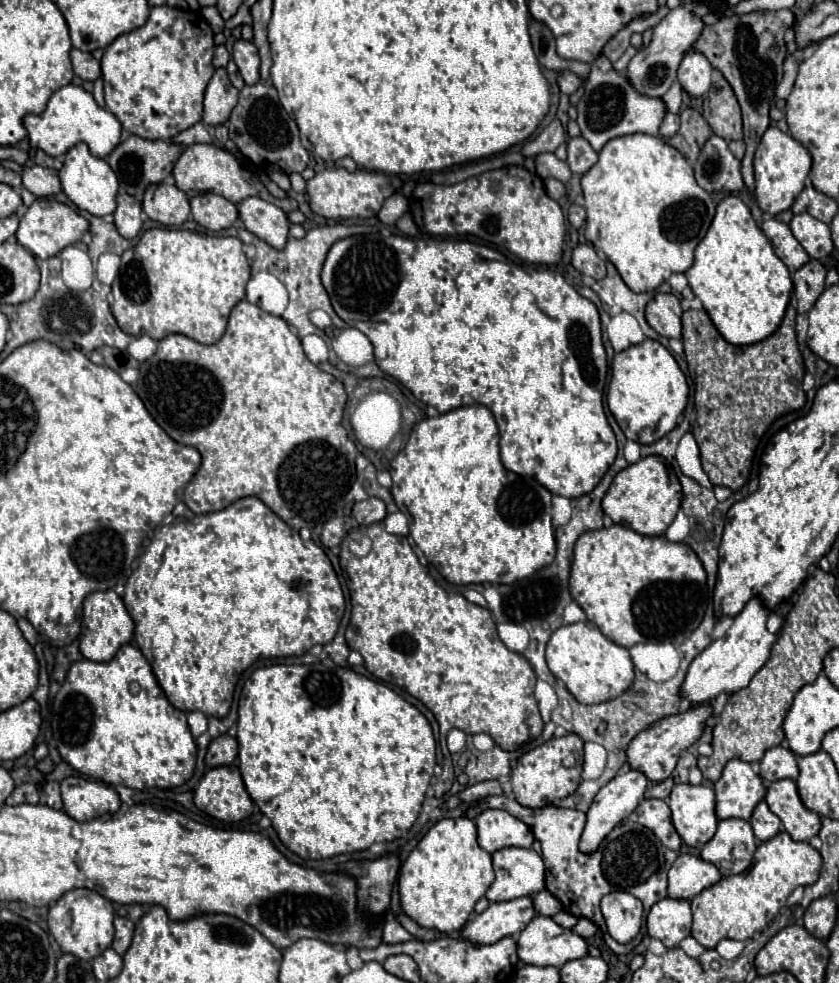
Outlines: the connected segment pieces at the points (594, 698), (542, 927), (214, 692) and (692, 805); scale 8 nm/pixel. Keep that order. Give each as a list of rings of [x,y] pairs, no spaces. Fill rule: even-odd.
[[[591,621],[561,625],[547,643],[547,665],[551,673],[565,683],[569,693],[583,705],[615,699],[633,683],[633,663],[629,651],[609,641]]]
[[[535,915],[517,937],[517,955],[527,965],[557,967],[587,955],[587,943],[571,929],[559,927],[551,917]]]
[[[243,497],[235,503],[231,503],[229,507],[215,511],[215,513],[205,513],[205,515],[195,515],[193,519],[183,519],[177,517],[173,519],[169,525],[161,525],[147,551],[139,557],[139,567],[131,573],[127,585],[125,585],[125,595],[123,595],[123,603],[129,611],[129,615],[133,617],[135,623],[135,641],[141,649],[141,653],[145,655],[145,659],[149,661],[161,689],[165,691],[167,699],[171,701],[171,705],[175,705],[181,711],[201,711],[205,715],[211,717],[225,717],[231,701],[233,701],[233,689],[237,685],[239,675],[253,665],[259,657],[293,657],[293,655],[303,655],[307,653],[313,645],[325,645],[329,643],[339,627],[339,621],[343,617],[345,611],[345,597],[339,585],[339,579],[333,571],[333,565],[329,561],[329,557],[325,555],[325,551],[315,545],[313,541],[303,541],[295,529],[291,529],[285,521],[281,521],[261,499],[257,497]]]
[[[675,785],[669,797],[675,831],[687,847],[703,847],[717,829],[715,793],[707,785]]]

